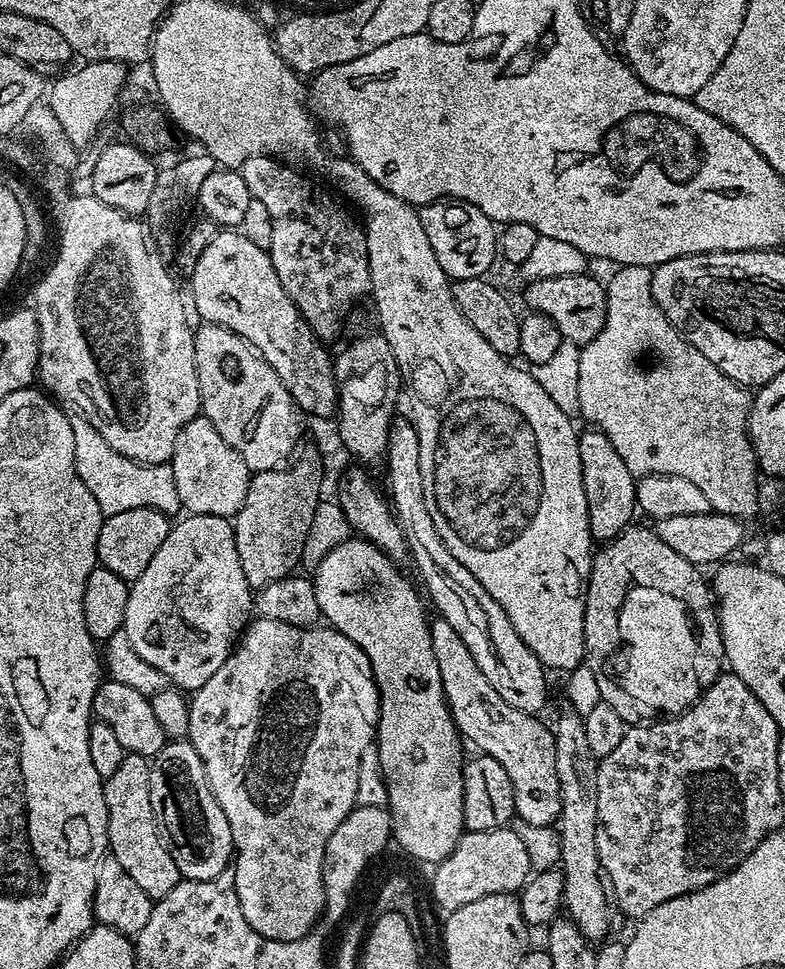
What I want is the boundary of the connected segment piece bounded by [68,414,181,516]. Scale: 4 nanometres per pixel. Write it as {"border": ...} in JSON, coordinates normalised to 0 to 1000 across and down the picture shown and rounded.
{"border":[[[101,427],[88,428],[89,444],[94,444],[94,481],[99,485],[99,493],[120,510],[120,518],[125,518],[132,533],[155,530],[155,526],[176,526],[177,524],[199,524],[210,530],[231,527],[227,504],[222,502],[222,487],[218,478],[185,481],[150,469],[115,440],[110,430]]]}

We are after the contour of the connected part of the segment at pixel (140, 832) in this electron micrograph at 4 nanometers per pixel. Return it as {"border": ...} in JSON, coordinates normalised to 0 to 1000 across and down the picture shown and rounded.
{"border":[[[162,777],[145,799],[132,805],[132,822],[135,824],[135,852],[138,853],[138,879],[150,885],[155,898],[186,918],[195,930],[205,929],[232,905],[222,885],[211,877],[199,854],[196,832],[191,832],[191,795],[190,781]]]}

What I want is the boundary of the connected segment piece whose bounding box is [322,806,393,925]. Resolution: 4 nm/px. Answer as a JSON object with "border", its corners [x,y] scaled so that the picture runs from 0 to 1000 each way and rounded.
{"border":[[[489,832],[450,834],[446,841],[436,848],[436,852],[431,852],[431,857],[425,857],[425,861],[420,861],[413,874],[411,953],[431,953],[429,955],[432,955],[445,944],[443,932],[448,929],[448,920],[452,918],[459,903],[468,898],[469,891],[493,873],[494,867],[497,871],[499,866],[499,844],[493,833]]]}

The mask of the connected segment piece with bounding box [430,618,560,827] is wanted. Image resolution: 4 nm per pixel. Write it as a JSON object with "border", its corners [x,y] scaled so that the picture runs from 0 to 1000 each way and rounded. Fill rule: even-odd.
{"border":[[[555,638],[549,641],[550,666],[553,679],[558,683],[558,696],[563,696],[563,712],[576,734],[576,744],[581,747],[581,754],[592,765],[596,764],[615,779],[639,786],[645,799],[650,799],[650,811],[655,811],[655,832],[661,845],[680,852],[696,853],[707,851],[713,841],[713,812],[711,811],[711,795],[706,791],[706,762],[704,752],[688,744],[687,738],[666,735],[634,720],[634,712],[619,704],[614,691],[609,691],[609,683],[604,683],[604,675],[594,671],[594,663],[583,658],[583,650],[573,646],[573,642]]]}

